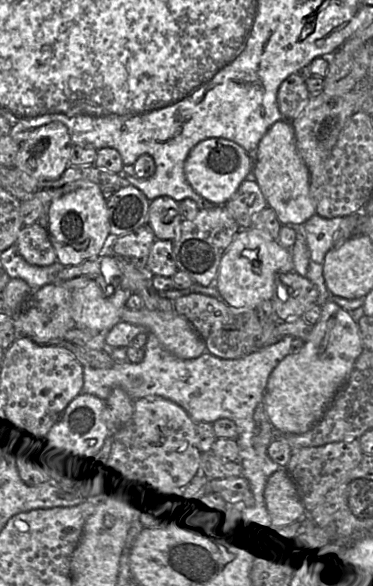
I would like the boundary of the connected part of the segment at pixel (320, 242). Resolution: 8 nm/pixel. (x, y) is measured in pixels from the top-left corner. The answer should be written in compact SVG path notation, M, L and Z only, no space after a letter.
M316 213L304 224L310 260L323 265L327 252L333 248L334 233L347 219L323 218Z

